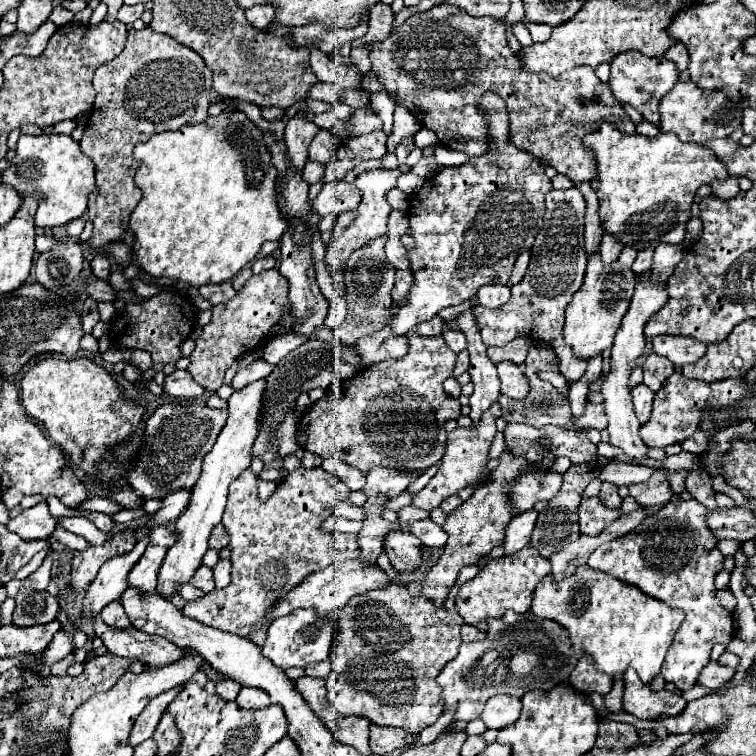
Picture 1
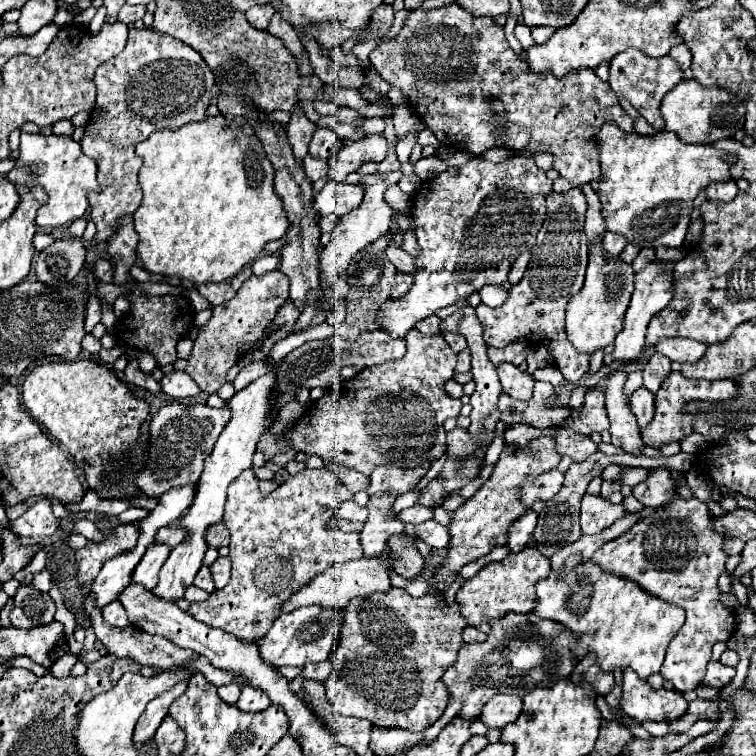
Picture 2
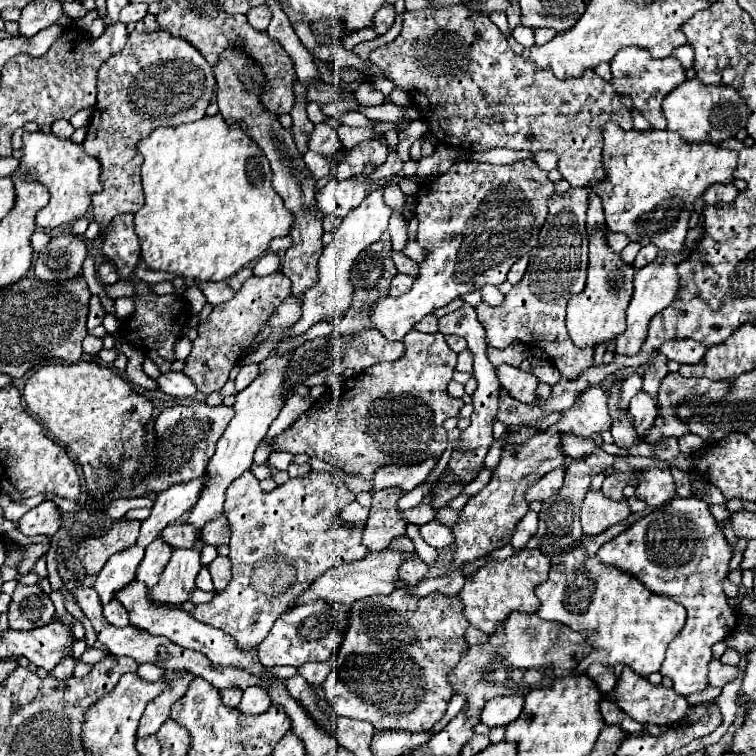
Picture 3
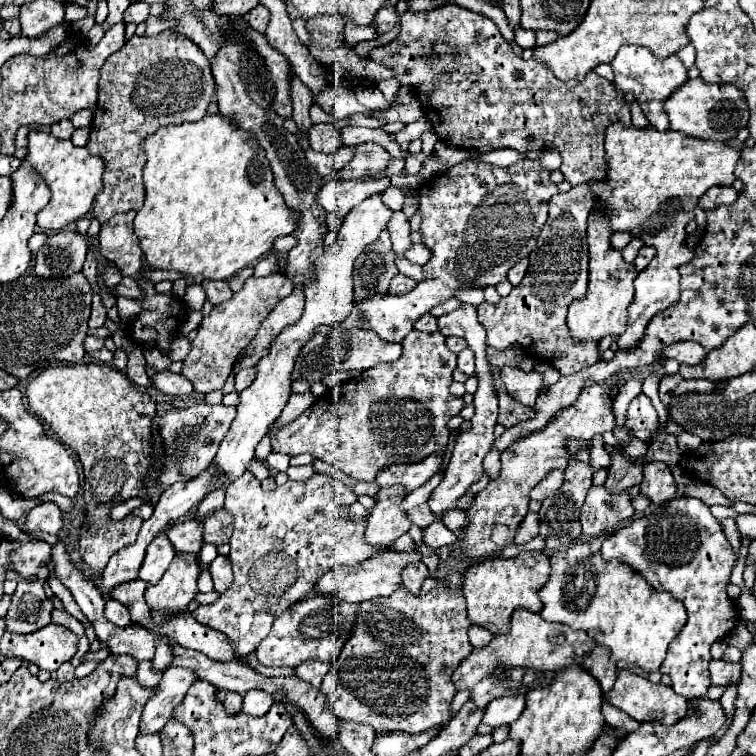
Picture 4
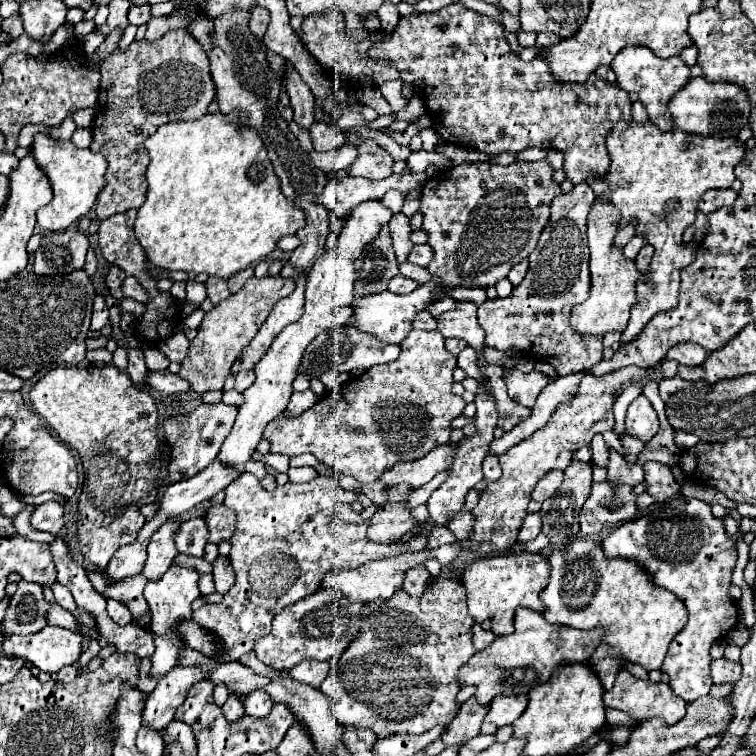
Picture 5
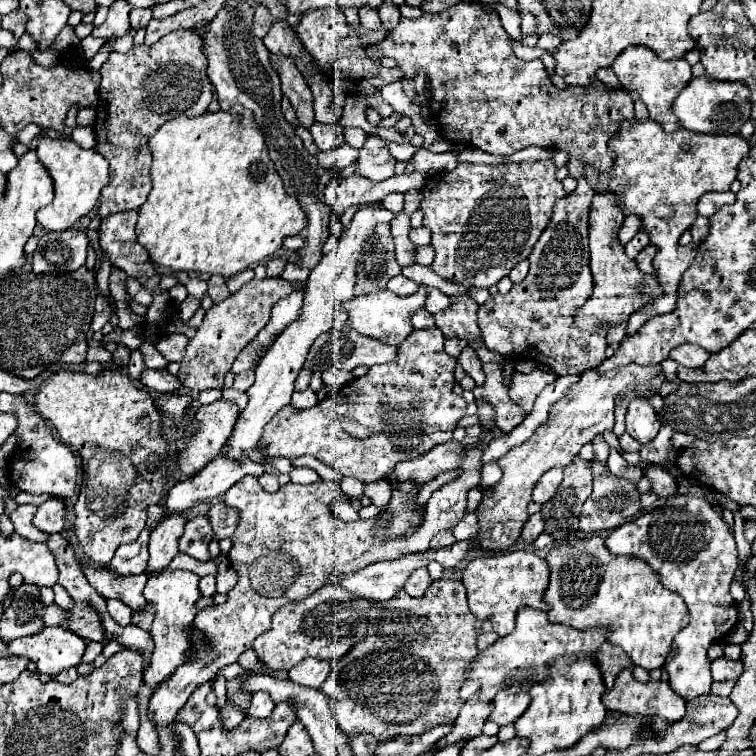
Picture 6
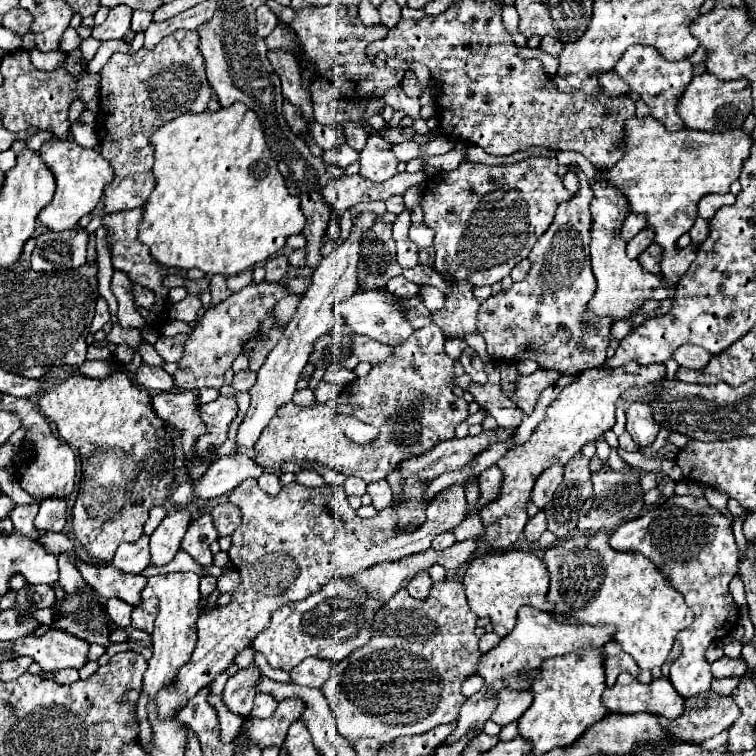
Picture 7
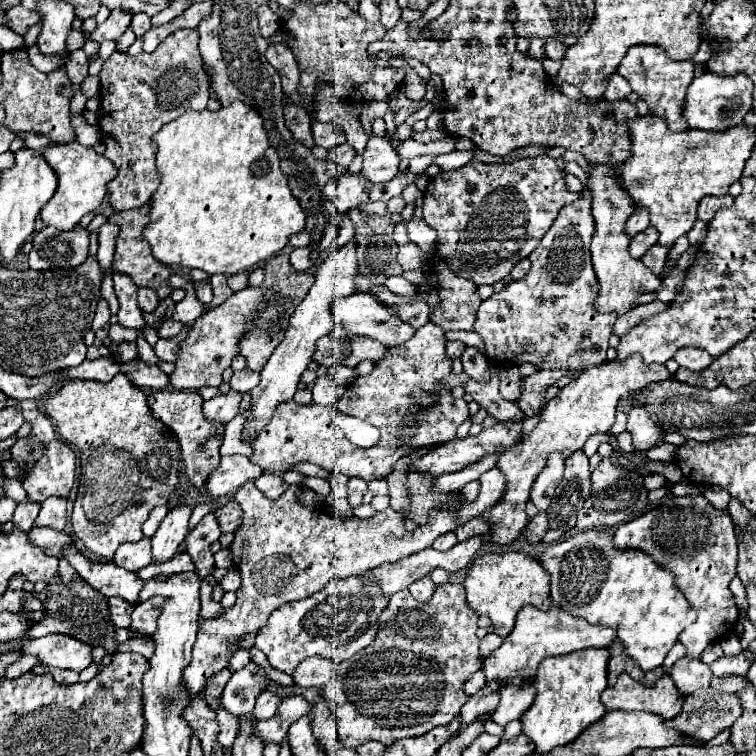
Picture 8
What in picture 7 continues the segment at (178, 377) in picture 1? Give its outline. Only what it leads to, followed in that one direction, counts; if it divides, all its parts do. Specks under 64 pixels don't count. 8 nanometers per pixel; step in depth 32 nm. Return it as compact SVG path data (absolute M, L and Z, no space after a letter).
M142 366L138 370L138 374L134 376L134 380L138 384L142 384L146 390L156 390L156 392L170 392L176 390L176 384L172 380L172 376L164 370L164 368L150 368L150 366Z

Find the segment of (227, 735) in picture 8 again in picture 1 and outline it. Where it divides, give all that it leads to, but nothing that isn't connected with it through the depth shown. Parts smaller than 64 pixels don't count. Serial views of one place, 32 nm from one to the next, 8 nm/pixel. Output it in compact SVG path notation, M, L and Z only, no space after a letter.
M222 678L216 682L216 692L224 698L224 700L234 700L236 694L240 690L240 684L236 684L236 680L230 678Z

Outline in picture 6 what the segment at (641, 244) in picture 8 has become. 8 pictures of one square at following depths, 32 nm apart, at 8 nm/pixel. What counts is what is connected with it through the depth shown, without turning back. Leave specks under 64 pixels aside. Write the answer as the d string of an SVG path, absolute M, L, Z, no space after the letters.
M638 232L624 248L626 248L626 256L628 258L636 258L638 256L638 252L644 248L644 246L648 246L650 242L648 242L648 234L646 232Z

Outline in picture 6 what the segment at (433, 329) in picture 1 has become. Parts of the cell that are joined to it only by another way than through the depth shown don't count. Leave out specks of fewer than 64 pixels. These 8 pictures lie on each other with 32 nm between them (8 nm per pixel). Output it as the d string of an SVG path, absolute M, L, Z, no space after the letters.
M420 308L418 312L412 314L412 326L414 328L434 328L434 316L426 308Z

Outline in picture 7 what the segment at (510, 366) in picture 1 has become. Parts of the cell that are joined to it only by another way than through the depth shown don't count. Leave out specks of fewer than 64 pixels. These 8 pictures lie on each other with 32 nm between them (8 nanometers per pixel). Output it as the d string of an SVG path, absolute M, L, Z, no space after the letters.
M536 370L530 376L518 376L516 388L512 392L512 402L520 406L526 414L532 414L532 408L540 396L540 392L554 384L562 374L556 370Z

